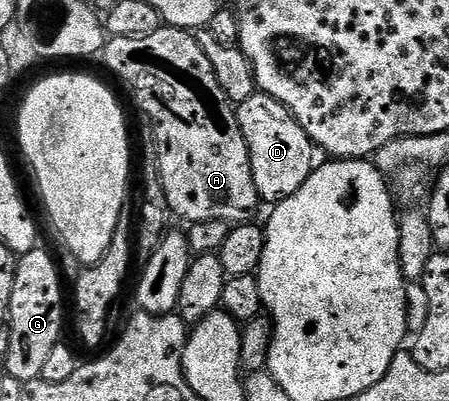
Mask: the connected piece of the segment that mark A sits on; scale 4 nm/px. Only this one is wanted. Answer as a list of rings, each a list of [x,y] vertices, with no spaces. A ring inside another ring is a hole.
[[[164,25],[160,29],[156,29],[156,33],[152,33],[148,37],[111,38],[104,48],[105,55],[107,69],[116,78],[123,79],[126,82],[126,87],[134,94],[134,99],[138,102],[139,109],[150,118],[150,123],[154,126],[154,135],[158,138],[158,160],[156,160],[156,166],[158,175],[162,178],[164,193],[168,197],[168,205],[171,212],[177,218],[179,215],[180,218],[186,219],[185,222],[187,224],[199,223],[200,221],[224,221],[231,225],[237,225],[253,220],[255,218],[254,210],[260,207],[260,200],[258,198],[258,190],[256,189],[256,181],[252,181],[252,161],[248,157],[248,145],[244,141],[244,133],[240,133],[238,112],[235,104],[231,103],[224,93],[224,89],[220,89],[220,81],[216,81],[216,73],[212,69],[212,61],[208,61],[208,57],[198,43],[197,38],[189,30]]]

